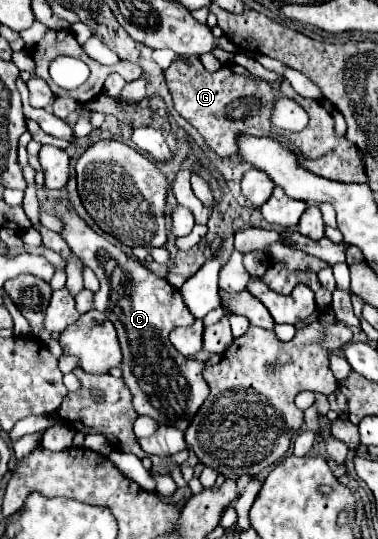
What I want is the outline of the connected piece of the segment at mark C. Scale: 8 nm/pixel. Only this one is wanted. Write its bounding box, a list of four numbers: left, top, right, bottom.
[55,202,209,430]

